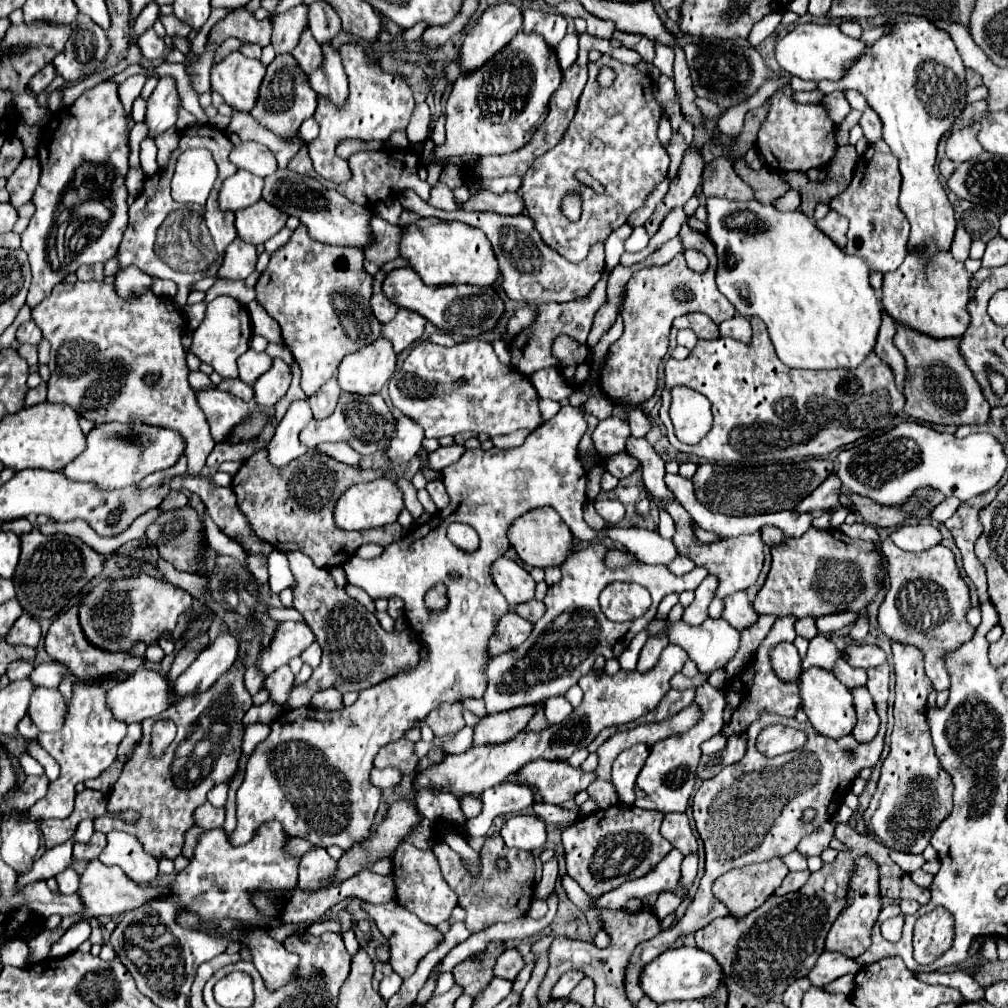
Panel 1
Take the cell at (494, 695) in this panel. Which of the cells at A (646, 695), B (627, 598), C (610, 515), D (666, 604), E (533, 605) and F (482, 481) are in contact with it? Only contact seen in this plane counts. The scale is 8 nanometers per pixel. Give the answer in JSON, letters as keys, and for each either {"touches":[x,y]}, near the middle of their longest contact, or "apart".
{"A":{"touches":[584,676]},"B":{"touches":[624,620]},"C":"apart","D":{"touches":[662,599]},"E":{"touches":[543,613]},"F":{"touches":[486,677]}}

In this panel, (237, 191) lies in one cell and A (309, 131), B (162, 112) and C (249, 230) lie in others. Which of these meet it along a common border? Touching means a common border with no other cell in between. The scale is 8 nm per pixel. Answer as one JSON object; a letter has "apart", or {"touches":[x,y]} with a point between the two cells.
{"A":"apart","B":"apart","C":{"touches":[248,206]}}

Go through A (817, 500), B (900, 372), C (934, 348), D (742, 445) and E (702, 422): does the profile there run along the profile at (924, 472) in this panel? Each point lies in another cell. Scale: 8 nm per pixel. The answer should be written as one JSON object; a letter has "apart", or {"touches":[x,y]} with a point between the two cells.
{"A":{"touches":[840,479]},"B":"apart","C":{"touches":[919,421]},"D":{"touches":[884,430]},"E":"apart"}

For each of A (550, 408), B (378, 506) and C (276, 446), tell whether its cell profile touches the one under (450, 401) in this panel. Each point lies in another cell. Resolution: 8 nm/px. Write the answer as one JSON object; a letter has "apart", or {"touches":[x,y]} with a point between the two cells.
{"A":{"touches":[540,411]},"B":"apart","C":"apart"}

